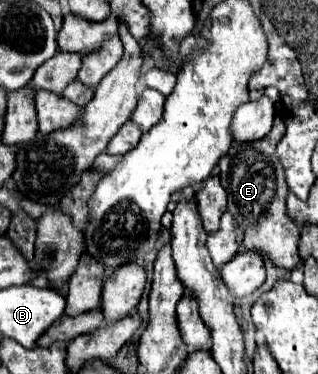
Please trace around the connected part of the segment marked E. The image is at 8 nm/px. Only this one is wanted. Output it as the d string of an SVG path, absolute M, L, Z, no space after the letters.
M276 116L274 126L266 138L242 146L232 146L228 150L228 154L220 160L220 180L228 194L228 212L234 216L238 228L244 230L240 252L264 254L264 258L268 258L274 266L292 272L300 264L300 230L286 214L288 186L282 174L282 164L276 156L276 144L282 136L284 122L280 116Z

